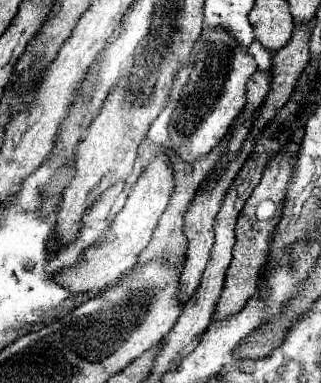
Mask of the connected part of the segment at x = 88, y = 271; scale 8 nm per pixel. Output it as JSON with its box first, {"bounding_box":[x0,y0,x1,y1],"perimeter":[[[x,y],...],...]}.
{"bounding_box":[64,153,174,293],"perimeter":[[[158,153],[156,159],[138,177],[136,185],[132,187],[132,191],[128,195],[124,209],[116,215],[114,225],[110,227],[108,235],[104,239],[100,239],[96,245],[88,247],[86,261],[80,263],[80,267],[72,267],[72,271],[64,271],[64,285],[66,287],[72,287],[74,291],[80,291],[80,293],[86,293],[86,291],[96,293],[96,291],[102,291],[104,287],[116,283],[118,277],[122,277],[124,273],[128,273],[136,265],[138,255],[150,243],[152,233],[158,225],[158,219],[170,201],[172,187],[174,187],[172,173],[174,171],[172,171],[172,165],[168,163],[168,155]]]}

